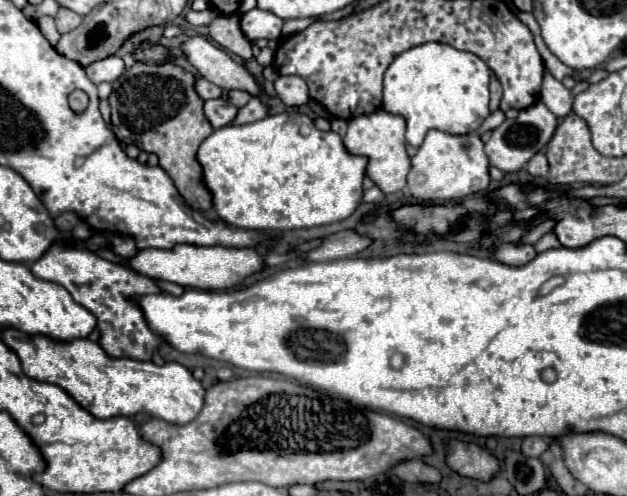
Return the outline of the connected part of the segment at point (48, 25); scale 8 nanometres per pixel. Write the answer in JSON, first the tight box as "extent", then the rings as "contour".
{"extent":[38,16,58,46],"contour":[[[42,16],[40,20],[38,20],[38,28],[40,28],[40,32],[46,36],[46,40],[50,40],[50,44],[54,46],[56,42],[58,42],[58,30],[56,30],[56,26],[54,26],[54,18],[50,18],[50,16]]]}

